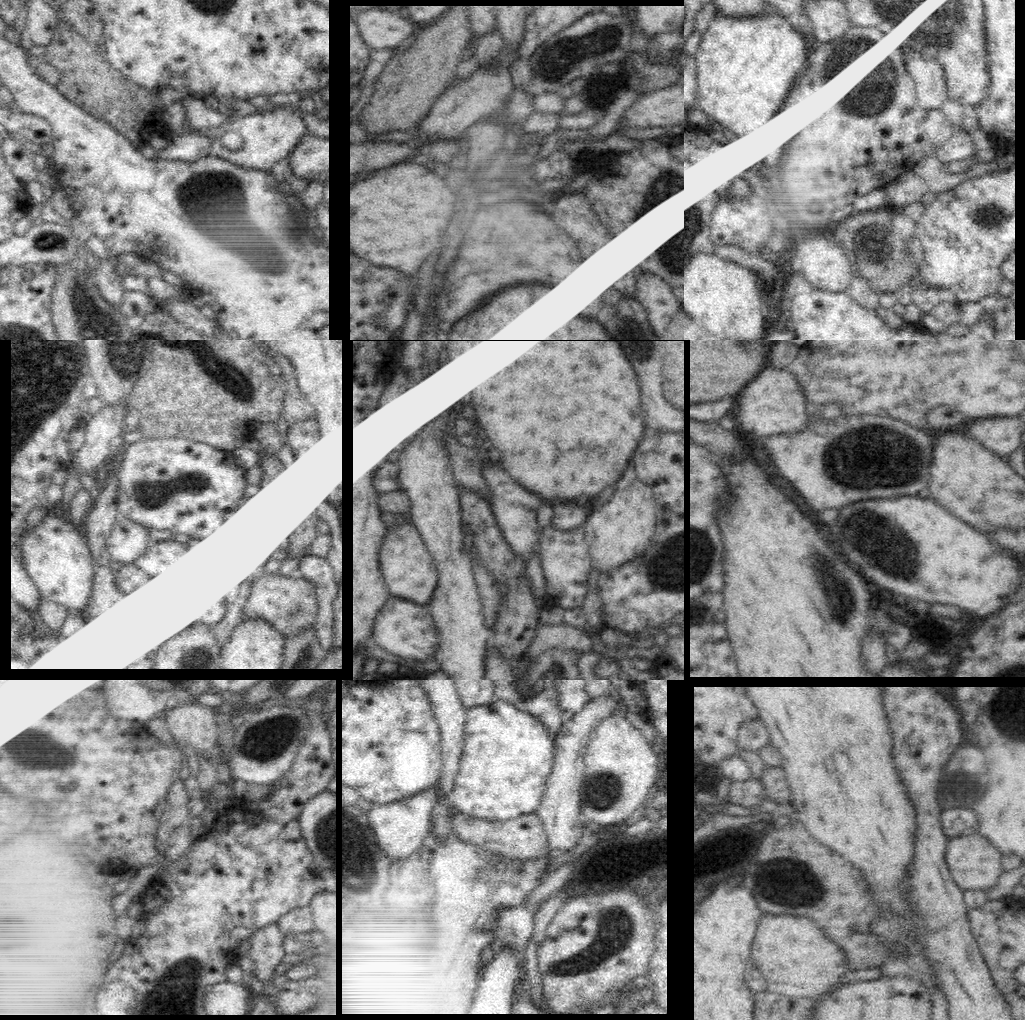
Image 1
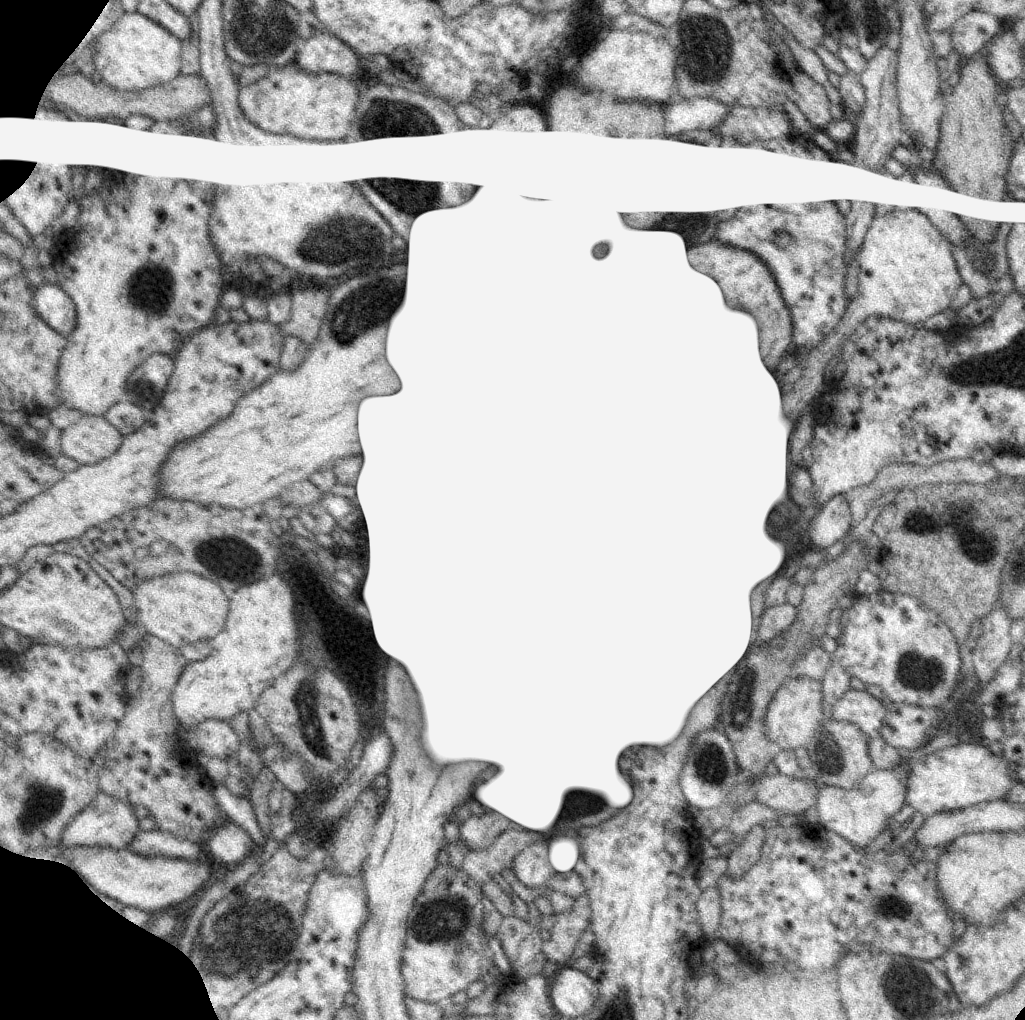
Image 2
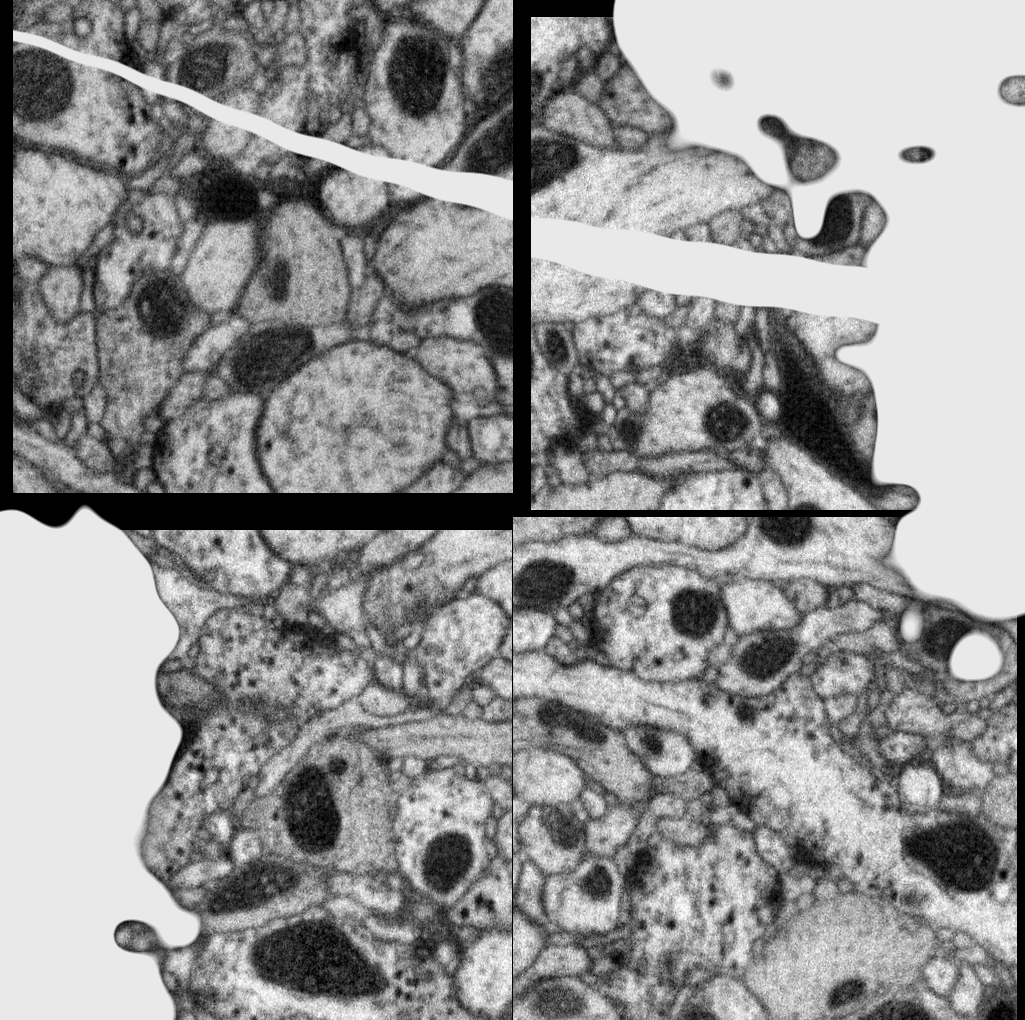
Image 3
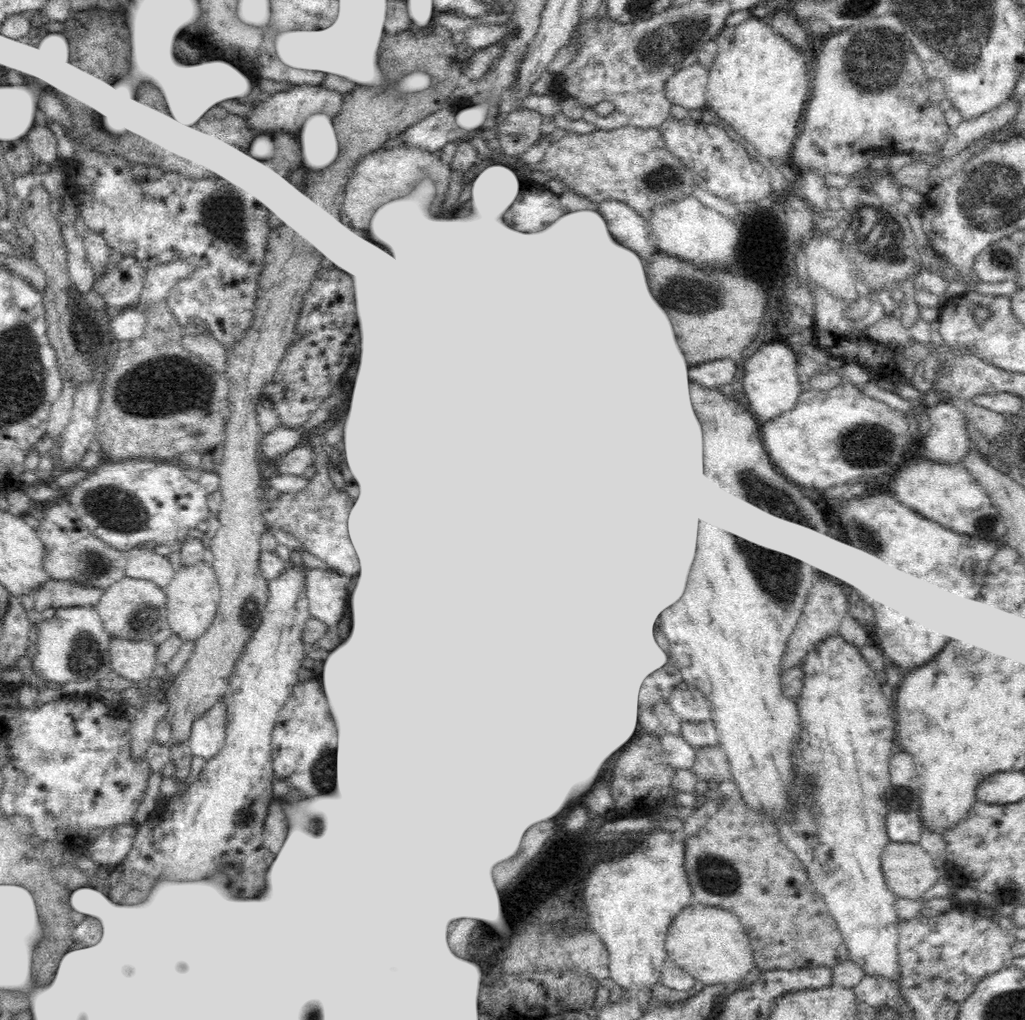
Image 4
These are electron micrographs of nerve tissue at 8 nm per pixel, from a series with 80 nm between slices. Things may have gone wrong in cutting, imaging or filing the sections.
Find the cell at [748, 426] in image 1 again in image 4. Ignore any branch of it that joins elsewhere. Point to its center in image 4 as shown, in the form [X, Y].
[770, 380]

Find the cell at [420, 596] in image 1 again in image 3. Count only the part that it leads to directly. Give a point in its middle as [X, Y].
[467, 633]

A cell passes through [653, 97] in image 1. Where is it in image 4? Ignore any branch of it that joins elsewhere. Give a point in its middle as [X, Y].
[687, 89]

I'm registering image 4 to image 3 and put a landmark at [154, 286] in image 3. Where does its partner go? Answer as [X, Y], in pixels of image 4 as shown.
[686, 179]

